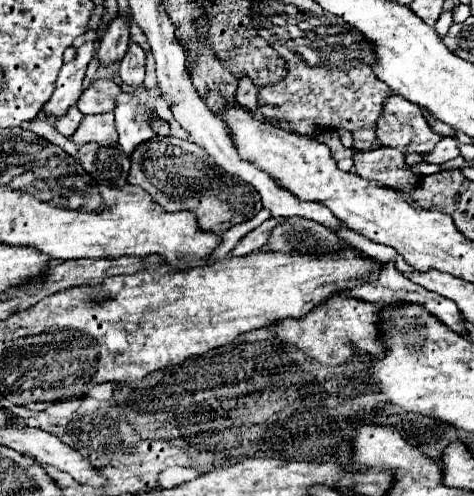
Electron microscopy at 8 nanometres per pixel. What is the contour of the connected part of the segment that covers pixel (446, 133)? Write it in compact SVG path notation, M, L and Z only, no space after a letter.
M421 109L421 111L423 111L427 123L431 125L431 129L433 129L437 135L441 135L441 137L455 137L455 129L453 129L451 125L447 125L447 123L443 123L443 121L439 121L439 119L435 119L435 117L433 117L431 113L427 113L425 109Z

